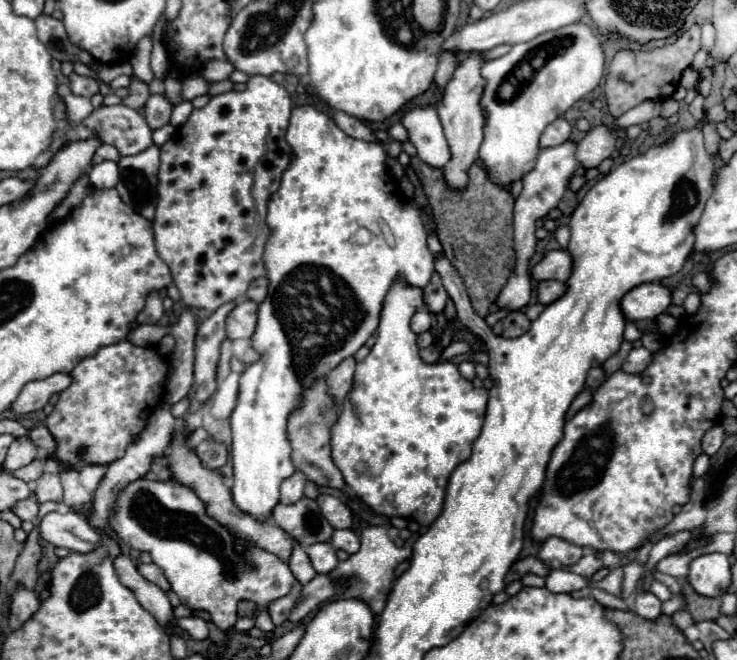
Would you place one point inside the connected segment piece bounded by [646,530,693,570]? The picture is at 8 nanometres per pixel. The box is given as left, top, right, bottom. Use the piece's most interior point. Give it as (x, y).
(669, 544)

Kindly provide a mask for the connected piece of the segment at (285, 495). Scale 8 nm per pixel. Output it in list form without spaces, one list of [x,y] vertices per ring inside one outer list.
[[[296,471],[292,477],[284,479],[284,483],[280,485],[280,501],[296,503],[304,495],[304,485],[306,485],[306,475],[302,471]]]

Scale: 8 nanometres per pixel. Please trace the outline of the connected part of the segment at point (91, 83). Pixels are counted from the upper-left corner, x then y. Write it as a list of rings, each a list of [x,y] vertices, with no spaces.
[[[76,73],[70,75],[70,87],[76,95],[94,95],[94,93],[98,93],[98,83],[94,79],[80,77]]]

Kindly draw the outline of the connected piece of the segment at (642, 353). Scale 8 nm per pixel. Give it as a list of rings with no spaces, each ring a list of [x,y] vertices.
[[[634,347],[630,351],[630,355],[626,357],[624,365],[622,365],[622,371],[626,373],[642,373],[654,359],[654,353],[648,351],[646,347]]]

